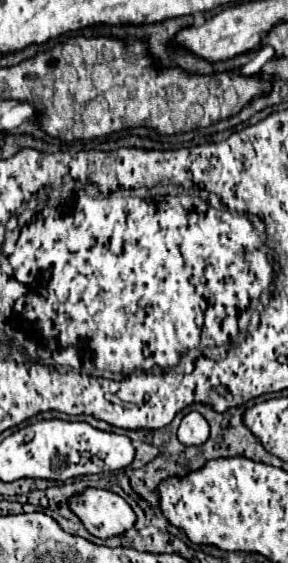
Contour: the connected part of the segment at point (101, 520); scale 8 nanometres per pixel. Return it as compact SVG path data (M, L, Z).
M84 488L80 494L74 494L68 498L68 508L80 518L80 522L84 524L84 528L98 538L112 538L118 536L122 532L126 532L128 528L134 526L136 522L136 514L132 512L132 508L126 504L124 498L120 498L118 494L110 492L110 490L100 490L100 488Z

